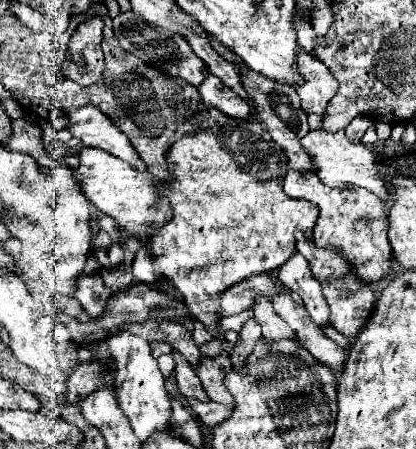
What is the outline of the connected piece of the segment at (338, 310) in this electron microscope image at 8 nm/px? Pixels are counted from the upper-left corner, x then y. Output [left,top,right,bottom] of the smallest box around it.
[322,272,374,338]

